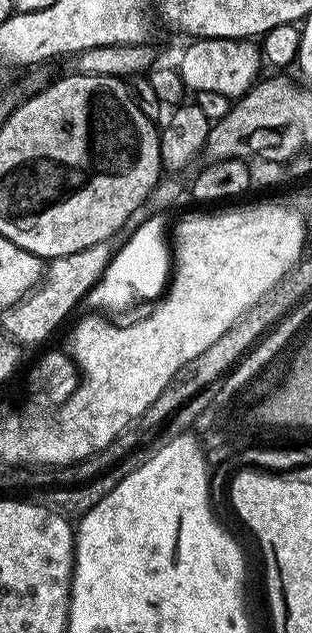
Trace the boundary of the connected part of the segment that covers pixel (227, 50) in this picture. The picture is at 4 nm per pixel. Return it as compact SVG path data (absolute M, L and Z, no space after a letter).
M198 38L188 43L190 46L181 54L181 85L186 91L219 92L230 100L252 90L258 81L263 59L258 43L253 40L236 38Z

